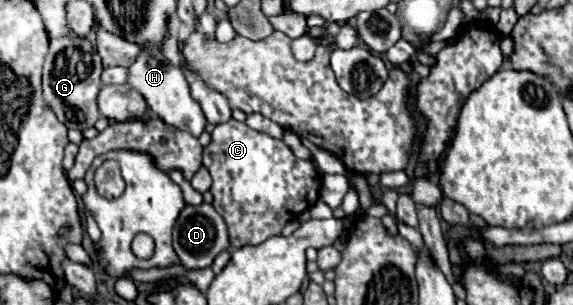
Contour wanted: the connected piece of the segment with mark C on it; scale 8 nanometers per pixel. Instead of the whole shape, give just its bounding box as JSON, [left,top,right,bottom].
[203,118,321,250]

